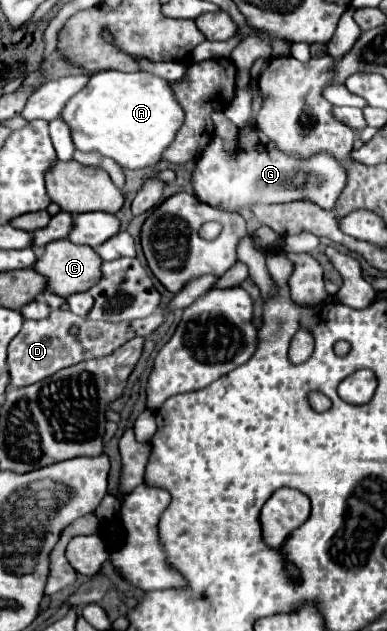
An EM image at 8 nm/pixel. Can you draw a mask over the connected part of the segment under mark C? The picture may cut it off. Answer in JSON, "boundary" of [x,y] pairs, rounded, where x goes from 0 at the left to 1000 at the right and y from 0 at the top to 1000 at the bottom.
{"boundary":[[[168,377],[168,380],[127,384],[116,393],[121,393],[121,406],[116,406],[111,434],[127,441],[121,460],[173,472],[183,466],[220,463],[256,447],[266,412],[235,390],[204,390],[204,387],[189,387],[178,377]]]}

